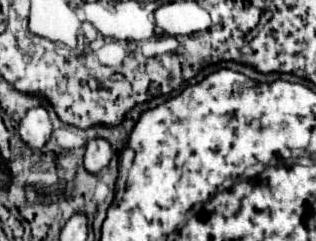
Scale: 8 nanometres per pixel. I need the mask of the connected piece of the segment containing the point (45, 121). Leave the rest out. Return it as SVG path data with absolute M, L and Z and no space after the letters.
M44 107L30 109L24 115L24 119L20 121L18 133L20 133L20 139L28 147L32 147L32 149L44 147L46 141L50 139L50 133L52 133L52 123L50 123L50 117L48 117L46 109Z

